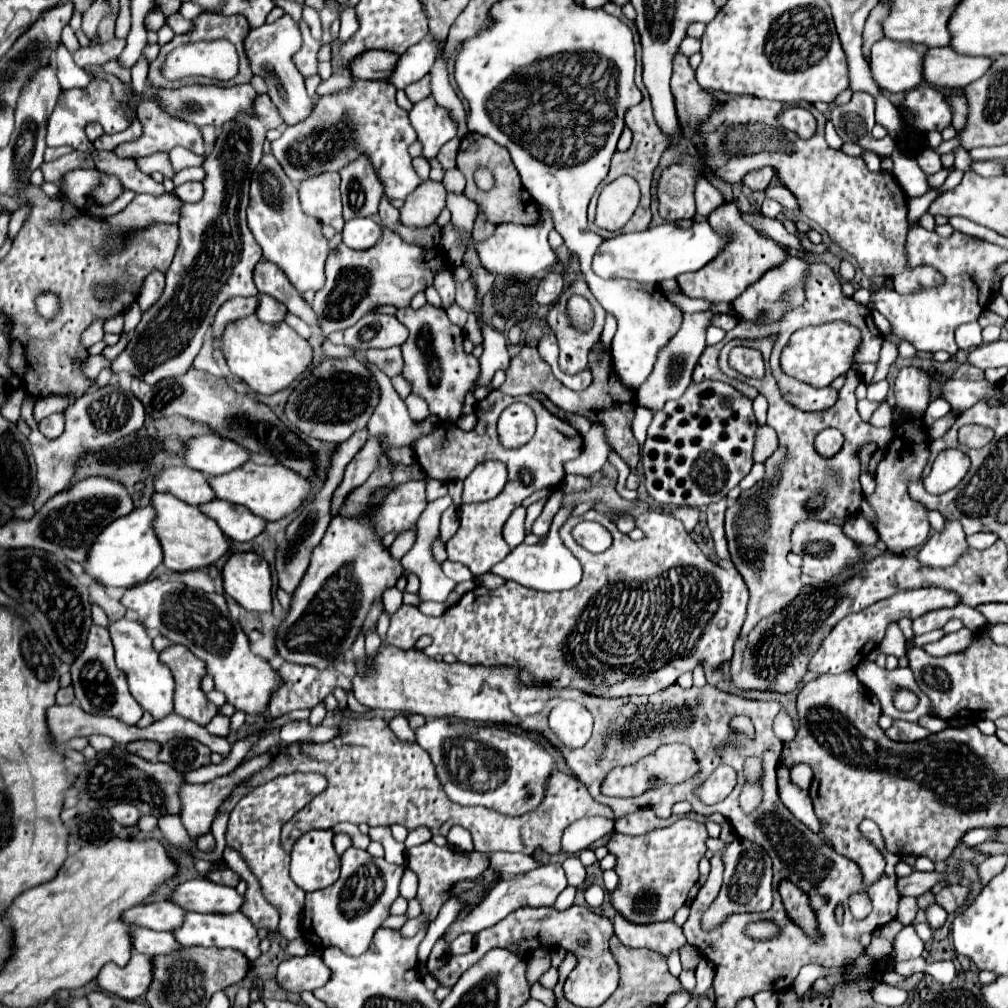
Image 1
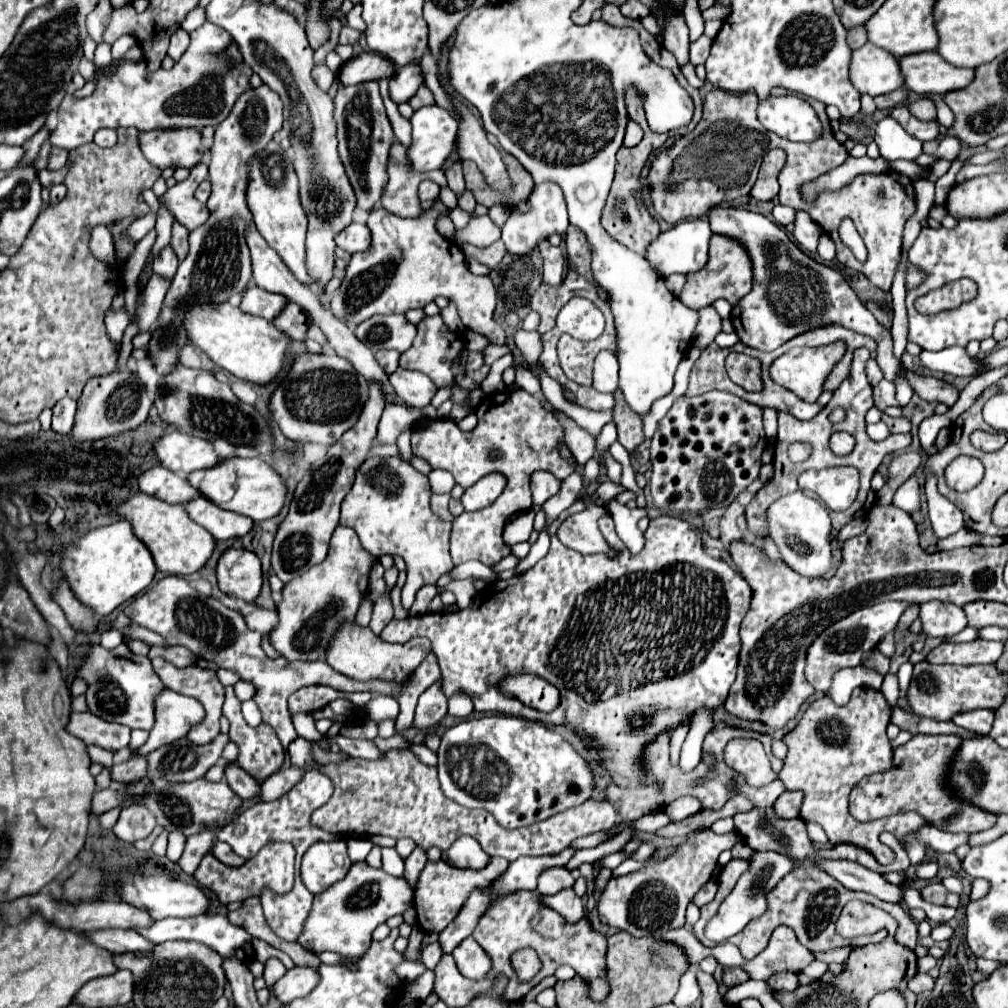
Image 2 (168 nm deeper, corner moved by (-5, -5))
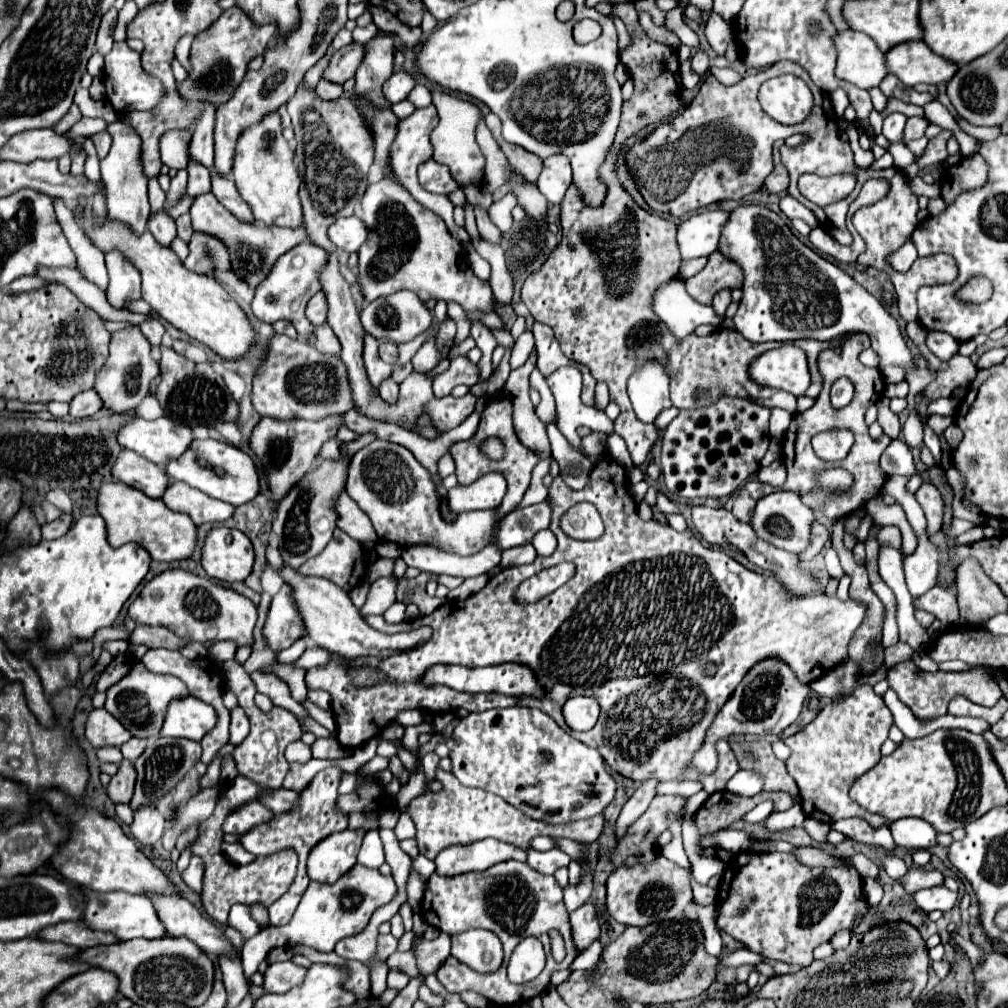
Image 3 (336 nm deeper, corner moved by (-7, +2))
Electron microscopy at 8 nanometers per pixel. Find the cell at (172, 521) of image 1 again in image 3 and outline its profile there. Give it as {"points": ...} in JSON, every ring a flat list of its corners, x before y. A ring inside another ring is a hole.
{"points":[[109,482,99,488,97,512,105,520,107,540,111,546,119,548,123,544,135,542,143,546,149,556,157,562,173,562,189,558,197,544,195,524,187,514,173,512,159,498,149,498,141,490,131,488,121,482]]}

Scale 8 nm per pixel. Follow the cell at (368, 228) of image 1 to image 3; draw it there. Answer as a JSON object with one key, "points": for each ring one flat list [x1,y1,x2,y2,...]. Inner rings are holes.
{"points":[[339,218,333,222,333,226,327,230,329,240,345,252,357,252,359,246,367,240,367,226,357,218]]}

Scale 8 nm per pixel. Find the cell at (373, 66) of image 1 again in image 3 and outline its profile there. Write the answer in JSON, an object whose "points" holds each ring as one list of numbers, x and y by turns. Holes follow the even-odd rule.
{"points":[[349,44,349,46,337,50,329,58,327,68,323,70,323,78,329,82,335,82,335,84,343,84,345,80,349,80,355,74,361,60,363,60,363,46]]}

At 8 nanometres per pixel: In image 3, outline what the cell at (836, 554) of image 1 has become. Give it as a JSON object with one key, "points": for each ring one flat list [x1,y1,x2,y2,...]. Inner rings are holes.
{"points":[[773,492,769,496,763,496,757,502,749,524,753,526,755,534,761,540,765,540,765,542,769,542,769,544,773,544,773,546,777,546,781,550,801,554,809,544,809,534,811,534,811,522,813,520,815,520,813,510,807,508,799,500,797,494,793,494,793,492]]}

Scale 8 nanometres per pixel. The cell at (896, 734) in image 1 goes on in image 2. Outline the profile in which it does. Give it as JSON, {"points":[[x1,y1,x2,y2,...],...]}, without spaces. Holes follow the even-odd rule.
{"points":[[913,735,905,745,899,745,893,755,893,769,889,773,871,775,863,779,849,797,849,811,857,821,873,821,899,811,917,811,921,817,943,831,977,833,995,825,997,817,985,813,969,803,955,801,945,791,945,765,953,757,961,737,957,735]]}

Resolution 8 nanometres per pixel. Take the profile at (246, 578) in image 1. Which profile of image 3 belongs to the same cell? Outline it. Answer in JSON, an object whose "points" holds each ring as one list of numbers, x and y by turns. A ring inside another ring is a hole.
{"points":[[211,528,201,548,201,566,213,580,245,580,253,568,253,546,249,538,235,528]]}

